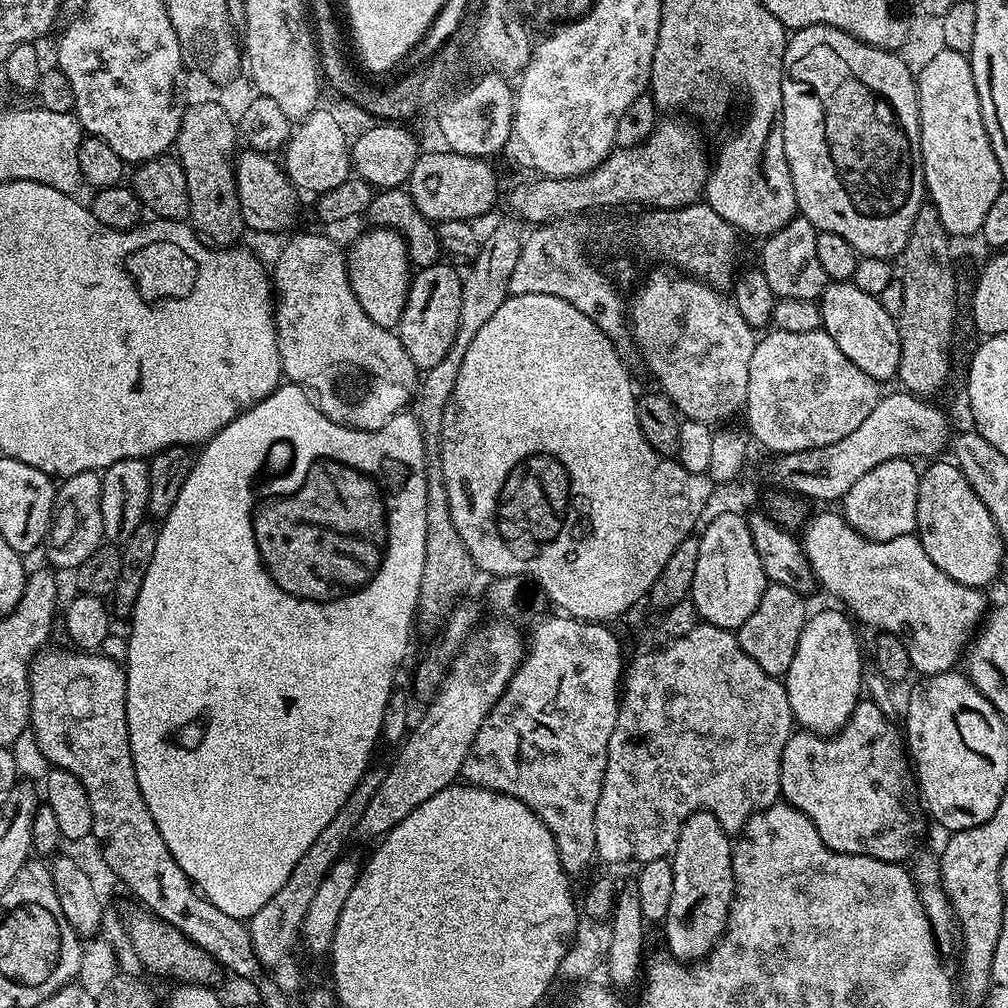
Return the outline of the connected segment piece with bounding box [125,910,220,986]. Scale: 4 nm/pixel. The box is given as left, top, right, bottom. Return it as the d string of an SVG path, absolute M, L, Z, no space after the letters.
M146 910L139 911L140 912L134 913L130 918L129 916L127 917L125 928L129 936L132 953L134 952L139 962L146 969L164 976L172 974L176 976L178 978L177 981L180 982L196 983L205 986L214 984L213 981L217 978L218 974L220 974L220 967L208 952L204 952L199 946L186 939L176 927L170 926L165 920L158 919Z

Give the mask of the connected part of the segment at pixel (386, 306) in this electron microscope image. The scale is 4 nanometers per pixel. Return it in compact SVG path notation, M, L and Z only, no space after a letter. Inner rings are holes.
M375 226L369 229L353 242L352 249L347 249L348 277L358 302L362 302L362 310L366 310L366 314L370 314L378 326L395 329L406 306L414 269L408 263L406 242L397 232Z

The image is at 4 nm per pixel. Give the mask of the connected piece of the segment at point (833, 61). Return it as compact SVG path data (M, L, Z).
M815 24L795 29L789 35L784 51L782 70L782 142L786 150L786 162L790 166L790 178L794 182L794 194L799 215L804 216L817 232L829 232L846 238L850 246L861 256L892 260L899 257L910 238L910 226L914 226L914 214L918 214L921 204L926 200L924 186L924 167L920 157L920 103L916 93L916 76L908 69L906 61L895 51L875 48L857 36L851 36L840 28L829 24Z

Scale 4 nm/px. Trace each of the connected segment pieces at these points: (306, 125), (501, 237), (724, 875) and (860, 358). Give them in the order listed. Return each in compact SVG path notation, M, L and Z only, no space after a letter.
M324 106L317 107L315 112L311 112L291 129L291 136L282 149L282 155L284 175L293 188L301 193L319 194L334 190L334 186L342 186L342 182L349 180L353 171L349 137L344 137L335 114L327 112Z
M515 219L500 224L489 236L483 237L480 252L475 260L467 265L468 273L462 276L462 314L458 317L458 334L454 334L454 343L450 351L438 362L438 366L427 369L419 377L418 395L414 400L414 415L420 422L420 433L424 439L424 456L428 459L428 481L426 482L426 566L422 566L422 586L420 587L420 606L418 609L419 623L428 628L439 629L448 619L453 608L461 603L464 591L472 584L472 575L477 575L478 569L470 558L470 550L466 550L466 542L462 542L458 530L454 530L454 522L450 518L450 504L446 494L446 482L440 465L440 439L442 438L442 418L446 414L446 402L450 402L450 394L454 394L454 382L458 382L458 370L462 370L462 358L466 358L466 349L474 342L474 334L482 330L482 322L486 322L498 311L498 306L508 299L508 283L514 266L518 266L518 254L522 243L521 225Z
M695 812L686 818L671 854L674 891L670 893L670 910L662 921L667 951L681 962L703 960L712 951L724 927L736 879L732 869L732 845L729 833L712 812Z
M837 280L825 288L818 305L822 331L834 338L834 346L838 346L862 374L868 374L877 382L896 376L900 361L900 326L897 317L890 315L877 297L866 294L866 290L858 290L858 286L849 281Z

